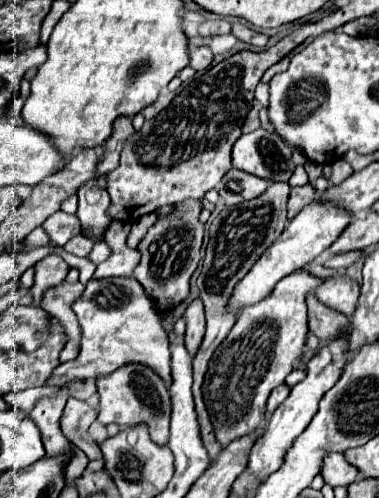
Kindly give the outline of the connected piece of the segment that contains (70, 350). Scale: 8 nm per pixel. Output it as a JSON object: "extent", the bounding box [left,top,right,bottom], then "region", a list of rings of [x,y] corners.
{"extent":[59,340,80,362],"region":[[[69,340],[67,341],[66,345],[64,346],[64,349],[62,349],[59,361],[60,362],[67,362],[69,360],[74,360],[78,356],[80,351],[80,343]]]}

